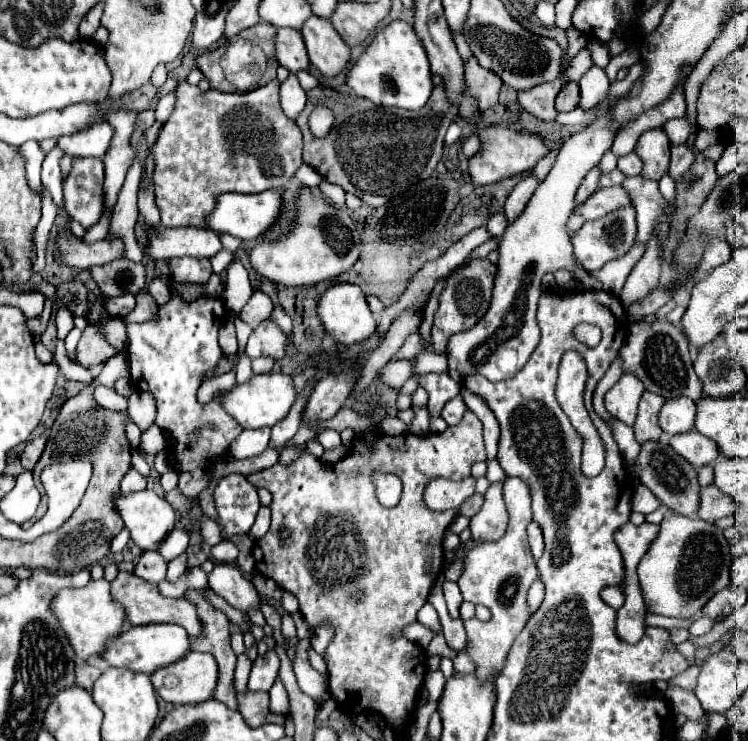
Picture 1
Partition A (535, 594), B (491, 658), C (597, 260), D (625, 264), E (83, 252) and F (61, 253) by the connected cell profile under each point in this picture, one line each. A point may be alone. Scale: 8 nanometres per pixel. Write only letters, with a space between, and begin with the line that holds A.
A
B
C
D
E F

